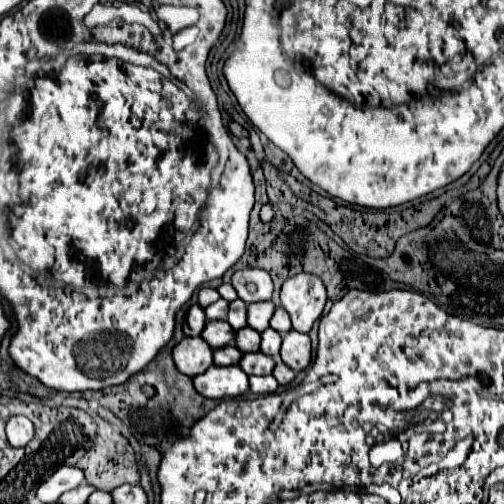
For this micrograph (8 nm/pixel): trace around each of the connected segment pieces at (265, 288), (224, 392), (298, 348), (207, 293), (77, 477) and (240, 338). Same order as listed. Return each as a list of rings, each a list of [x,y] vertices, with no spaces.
[[[244,269],[232,275],[232,285],[244,303],[258,303],[272,299],[272,279],[264,269]]]
[[[212,367],[206,373],[194,377],[194,387],[200,395],[208,399],[222,399],[222,397],[238,397],[244,395],[248,385],[248,375],[238,367]]]
[[[288,331],[284,335],[284,341],[282,341],[280,357],[290,369],[304,371],[312,361],[310,337],[304,333],[298,333],[298,331]]]
[[[200,289],[200,293],[198,293],[198,303],[200,303],[200,307],[208,307],[208,305],[212,305],[212,303],[216,303],[220,299],[220,293],[216,291],[216,289]]]
[[[64,465],[38,487],[38,499],[44,503],[54,503],[60,499],[62,493],[78,487],[82,481],[84,481],[84,473],[78,467]]]
[[[244,327],[236,331],[236,347],[240,347],[242,353],[248,351],[260,351],[260,333],[252,327]]]

